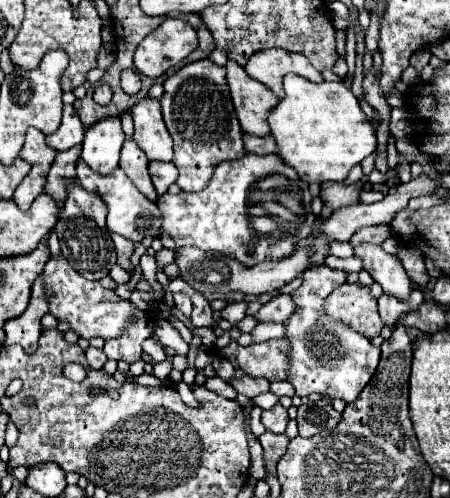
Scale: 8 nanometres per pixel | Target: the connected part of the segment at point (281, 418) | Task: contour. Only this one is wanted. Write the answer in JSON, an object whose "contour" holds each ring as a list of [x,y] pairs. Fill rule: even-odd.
{"contour":[[[281,403],[271,407],[269,411],[263,411],[263,425],[273,433],[283,433],[287,427],[287,421],[289,421],[287,409]]]}

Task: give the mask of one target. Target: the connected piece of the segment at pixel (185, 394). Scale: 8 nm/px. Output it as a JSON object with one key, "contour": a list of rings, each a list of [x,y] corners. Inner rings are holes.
{"contour":[[[179,383],[177,385],[177,391],[179,391],[179,395],[181,395],[181,399],[183,399],[183,403],[185,405],[191,405],[191,407],[197,407],[197,399],[193,397],[193,391],[191,391],[191,387],[187,385],[187,383]]]}

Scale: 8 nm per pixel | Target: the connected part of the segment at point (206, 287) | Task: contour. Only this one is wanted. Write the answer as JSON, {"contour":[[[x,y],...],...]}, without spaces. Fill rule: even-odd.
{"contour":[[[183,247],[177,263],[179,263],[181,279],[191,283],[201,293],[223,293],[225,295],[229,291],[243,291],[245,295],[261,295],[273,289],[281,289],[283,285],[299,277],[303,271],[307,271],[309,269],[309,249],[311,247],[303,247],[303,249],[297,249],[287,259],[265,261],[265,263],[257,263],[251,269],[247,269],[223,253],[201,251],[197,247]]]}

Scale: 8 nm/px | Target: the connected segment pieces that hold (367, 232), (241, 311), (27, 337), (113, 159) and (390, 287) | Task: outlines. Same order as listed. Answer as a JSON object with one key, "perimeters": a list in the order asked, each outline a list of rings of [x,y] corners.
{"perimeters":[[[[379,225],[379,227],[363,227],[355,237],[351,237],[351,247],[357,247],[361,243],[383,243],[387,237],[391,237],[391,227]]],[[[241,301],[241,303],[231,303],[227,305],[223,311],[221,311],[221,317],[231,321],[231,323],[239,323],[243,317],[247,315],[247,303]]],[[[35,279],[33,291],[31,291],[31,301],[27,309],[5,323],[5,343],[7,345],[21,345],[27,353],[33,353],[37,349],[37,341],[41,335],[41,317],[47,313],[47,301],[43,293],[43,281]]],[[[107,117],[97,121],[85,131],[81,159],[97,173],[107,175],[119,167],[119,151],[125,133],[119,117]]],[[[361,245],[355,249],[355,255],[363,261],[363,269],[383,287],[383,293],[389,293],[401,301],[407,301],[413,285],[395,255],[389,255],[381,245]]]]}

